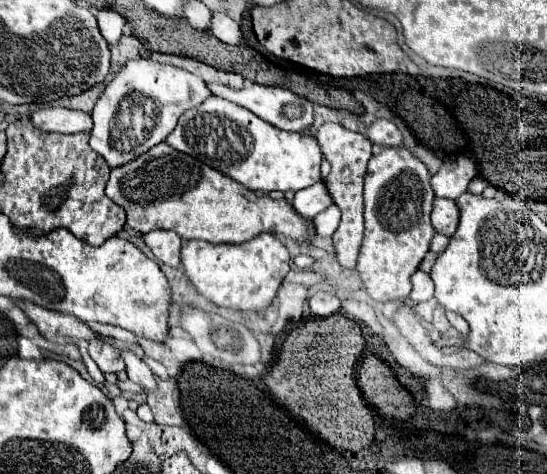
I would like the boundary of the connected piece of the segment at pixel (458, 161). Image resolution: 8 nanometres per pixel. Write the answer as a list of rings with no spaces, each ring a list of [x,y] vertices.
[[[456,156],[442,164],[442,168],[430,178],[432,190],[438,198],[458,198],[466,192],[468,182],[478,174],[476,164],[466,156]]]

